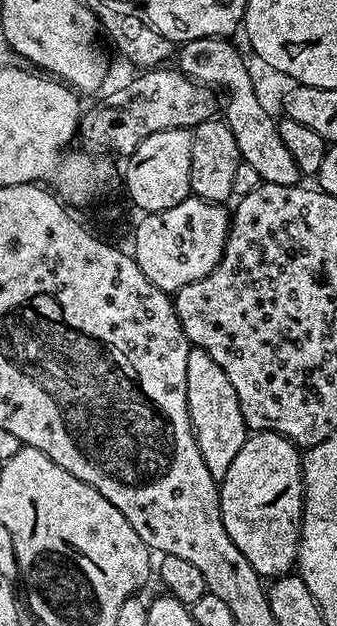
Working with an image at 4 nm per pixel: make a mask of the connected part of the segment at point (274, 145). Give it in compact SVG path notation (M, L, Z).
M203 37L193 41L185 41L179 46L180 72L201 85L207 85L217 91L225 89L228 98L222 101L222 119L234 131L234 139L238 142L241 161L250 163L254 171L258 171L261 182L269 185L294 185L301 180L302 174L298 163L294 163L294 155L286 151L286 143L282 143L282 135L278 135L278 121L268 114L266 106L260 102L256 94L256 85L252 82L252 73L244 62L244 57L231 45L231 40L222 37Z

